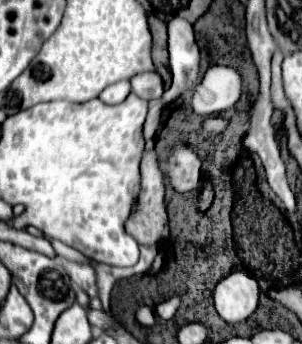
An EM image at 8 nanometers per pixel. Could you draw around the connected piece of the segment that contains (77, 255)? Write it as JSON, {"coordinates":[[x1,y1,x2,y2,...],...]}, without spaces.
{"coordinates":[[45,236,45,238,51,242,55,252,58,255,65,257,69,260,86,263,88,265,93,265,95,263,91,259,88,259,88,257,82,255,82,253,80,253,79,251,77,251,74,248,62,243,61,241,52,239,48,236]]}

